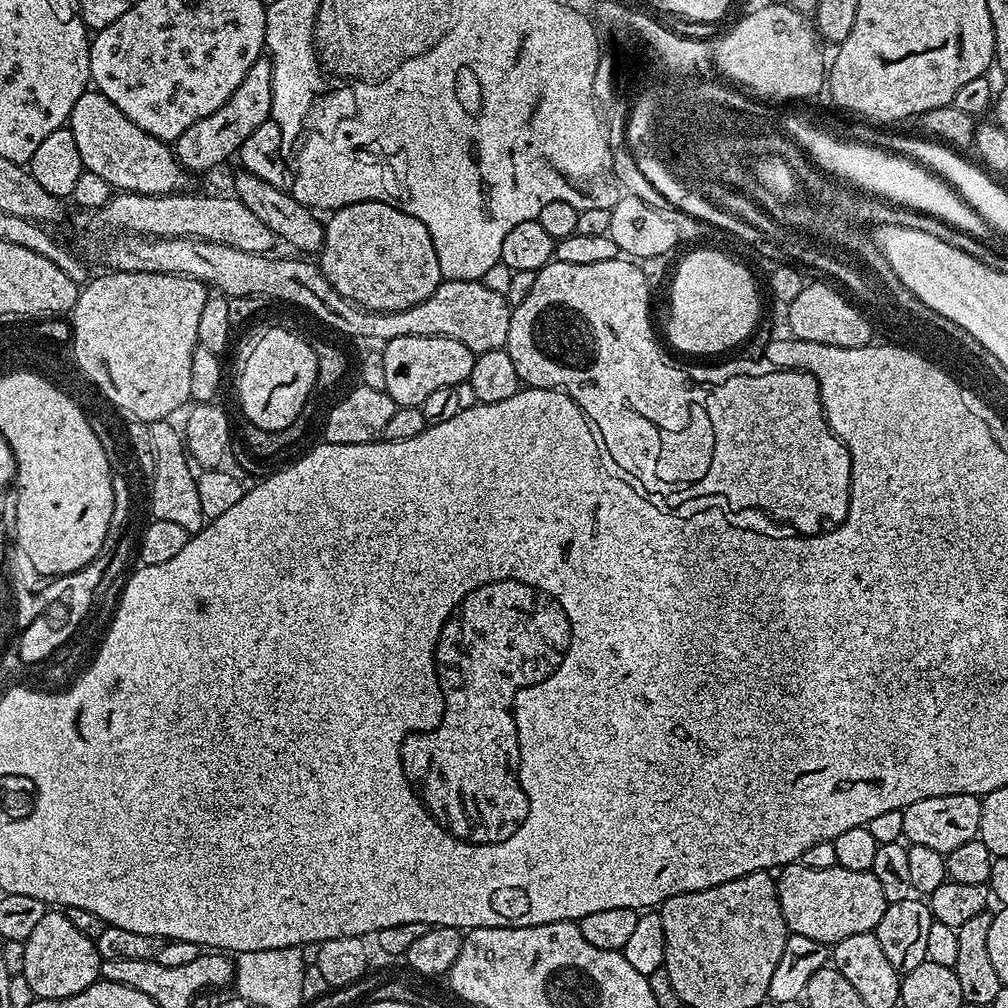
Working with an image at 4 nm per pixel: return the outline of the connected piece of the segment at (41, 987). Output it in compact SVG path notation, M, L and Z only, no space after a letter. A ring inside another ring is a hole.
M45 911L42 922L34 926L30 938L24 941L26 962L23 975L30 982L33 997L41 1000L61 1000L70 998L91 984L100 976L100 955L95 940L86 938L86 934L70 923L70 918L63 911Z

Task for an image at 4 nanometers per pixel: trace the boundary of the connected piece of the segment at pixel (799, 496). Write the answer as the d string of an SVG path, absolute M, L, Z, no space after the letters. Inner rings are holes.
M780 372L777 376L763 376L757 380L752 380L752 384L748 384L748 380L732 380L732 384L724 384L724 388L716 388L716 392L712 392L712 402L714 402L714 412L718 412L718 416L722 416L722 424L732 424L732 438L734 438L734 454L736 454L736 470L734 474L740 474L740 480L734 478L734 484L740 482L744 494L742 496L732 496L732 502L728 496L724 496L724 502L720 500L714 506L715 512L720 512L726 518L730 518L732 523L741 526L754 524L756 522L756 506L754 500L758 500L760 504L766 504L766 512L762 512L762 520L768 520L762 524L768 532L771 531L772 524L776 522L782 523L780 530L781 540L824 540L824 536L832 533L832 524L840 524L840 520L845 520L844 512L848 512L848 480L852 477L852 467L850 466L850 454L846 450L846 446L838 439L824 420L824 415L818 410L820 403L816 401L816 384L812 380L812 376L803 376L801 372Z

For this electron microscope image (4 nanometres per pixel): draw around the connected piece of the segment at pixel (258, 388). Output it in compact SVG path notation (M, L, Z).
M272 328L253 346L252 353L244 360L244 369L240 372L240 408L248 424L277 432L294 423L299 412L310 403L308 395L316 387L316 360L311 343L284 328Z

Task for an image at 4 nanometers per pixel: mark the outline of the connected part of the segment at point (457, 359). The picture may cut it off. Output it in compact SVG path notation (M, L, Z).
M407 336L394 338L383 345L382 366L386 369L386 386L384 391L394 398L394 402L401 408L418 408L434 390L454 388L467 381L470 370L474 366L476 356L462 342L454 342L454 338L445 336Z

